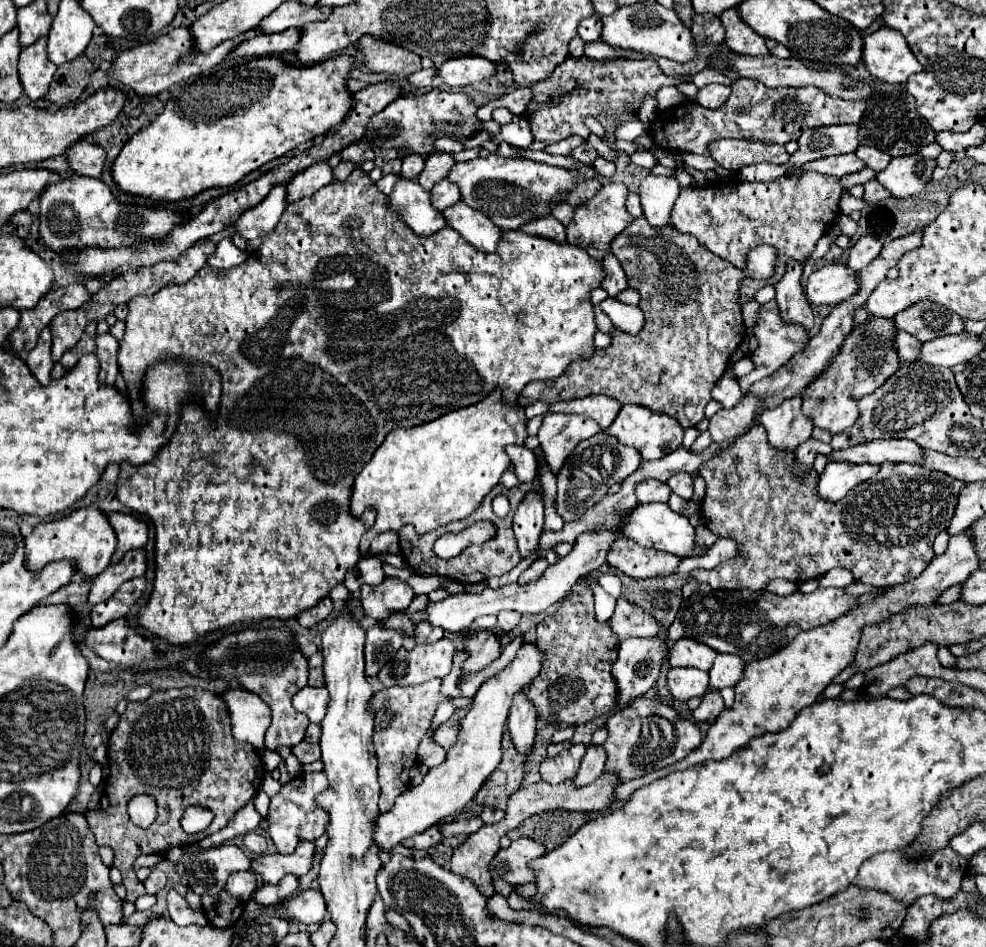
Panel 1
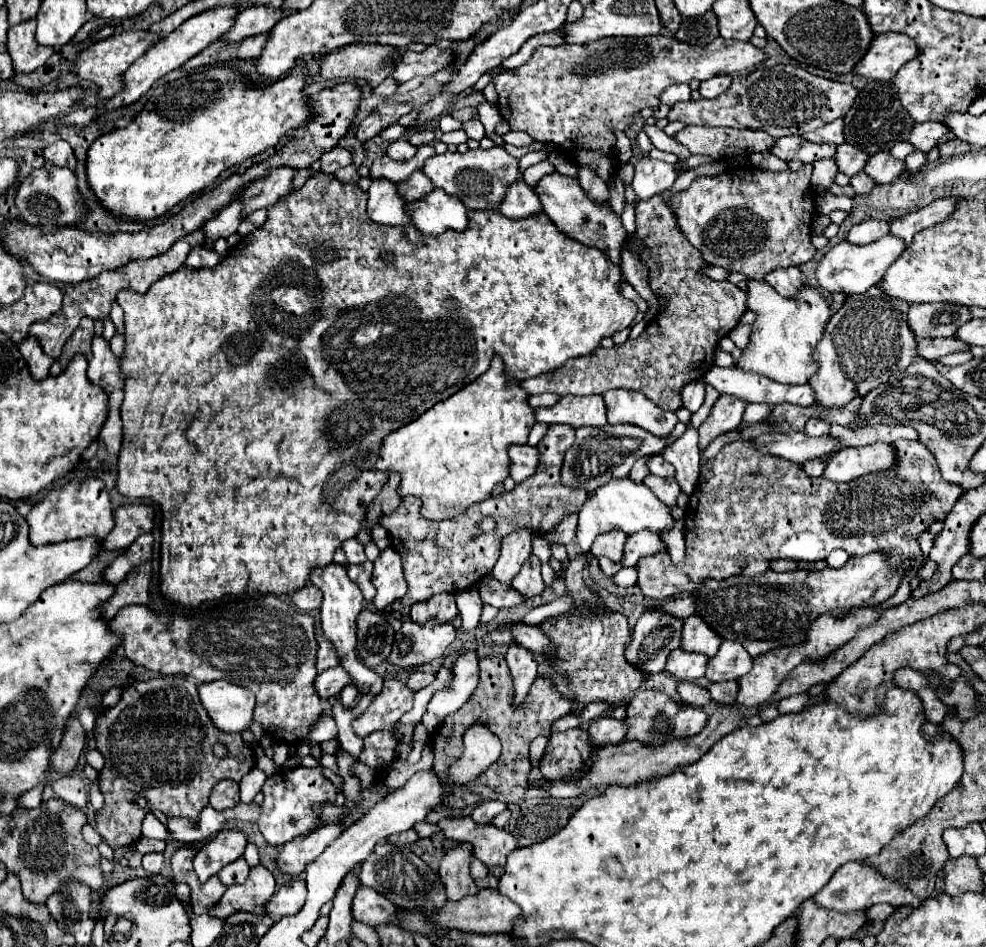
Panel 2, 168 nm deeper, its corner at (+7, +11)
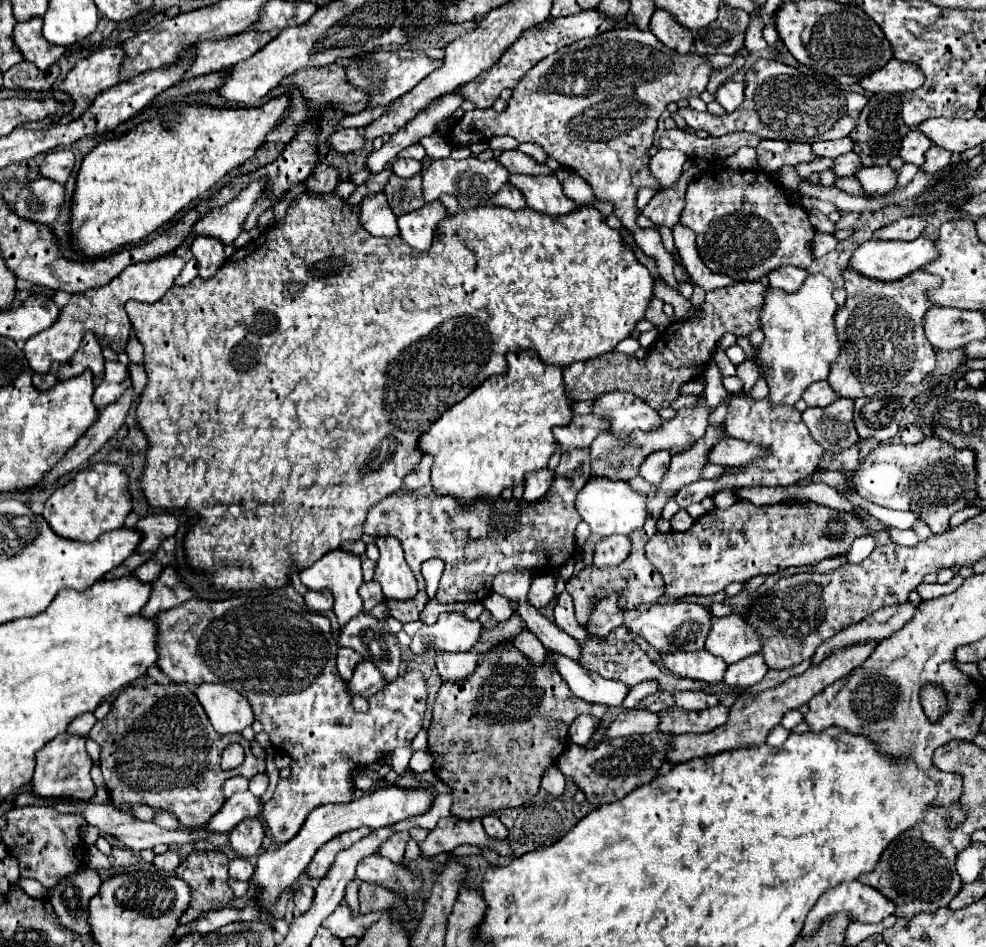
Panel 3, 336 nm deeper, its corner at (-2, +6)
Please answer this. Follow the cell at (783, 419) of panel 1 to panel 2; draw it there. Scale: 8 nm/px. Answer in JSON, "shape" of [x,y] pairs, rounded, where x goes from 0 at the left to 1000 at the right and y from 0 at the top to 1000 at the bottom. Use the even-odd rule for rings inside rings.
{"shape":[[[722,388],[716,396],[714,402],[720,404],[728,415],[738,415],[748,421],[757,421],[757,426],[805,426],[805,428],[826,428],[826,413],[815,407],[791,407],[787,402],[781,402],[775,396],[767,394],[757,394],[751,392],[751,388]]]}

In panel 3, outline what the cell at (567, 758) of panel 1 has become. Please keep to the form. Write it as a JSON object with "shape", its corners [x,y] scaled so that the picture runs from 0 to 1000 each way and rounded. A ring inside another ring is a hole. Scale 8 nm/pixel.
{"shape":[[[662,773],[662,775],[646,775],[638,779],[614,781],[603,790],[595,790],[579,784],[565,800],[565,809],[571,815],[571,819],[575,824],[581,824],[585,834],[589,834],[595,841],[595,847],[608,851],[628,845],[646,830],[660,826],[666,819],[664,815],[670,811],[674,803],[674,792],[678,781],[681,777],[670,777],[670,773]]]}

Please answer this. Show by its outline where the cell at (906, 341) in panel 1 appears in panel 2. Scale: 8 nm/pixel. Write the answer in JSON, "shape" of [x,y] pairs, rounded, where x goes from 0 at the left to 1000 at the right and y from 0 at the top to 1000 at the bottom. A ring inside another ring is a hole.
{"shape":[[[931,358],[931,375],[939,381],[951,381],[957,375],[970,371],[984,371],[982,362],[974,362],[974,358]]]}

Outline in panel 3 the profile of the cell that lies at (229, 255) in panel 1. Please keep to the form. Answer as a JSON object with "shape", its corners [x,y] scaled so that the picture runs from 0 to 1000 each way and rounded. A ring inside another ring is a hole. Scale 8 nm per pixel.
{"shape":[[[194,272],[190,279],[188,279],[188,283],[184,285],[184,289],[180,291],[180,296],[177,296],[177,300],[182,300],[182,302],[186,302],[186,300],[192,300],[196,294],[200,294],[202,291],[202,279],[200,279],[200,275],[198,272]]]}

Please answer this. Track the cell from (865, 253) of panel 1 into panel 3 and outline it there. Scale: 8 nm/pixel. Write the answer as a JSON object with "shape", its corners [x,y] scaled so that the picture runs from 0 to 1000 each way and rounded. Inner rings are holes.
{"shape":[[[924,228],[924,230],[914,230],[906,237],[900,237],[898,241],[891,241],[885,251],[889,253],[926,253],[934,249],[938,241],[938,230],[936,228]]]}

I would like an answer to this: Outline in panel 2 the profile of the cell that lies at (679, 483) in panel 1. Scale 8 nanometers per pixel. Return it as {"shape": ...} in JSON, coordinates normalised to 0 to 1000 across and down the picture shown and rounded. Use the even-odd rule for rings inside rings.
{"shape":[[[657,480],[655,483],[657,497],[665,504],[684,504],[684,493],[671,485],[671,480]]]}

